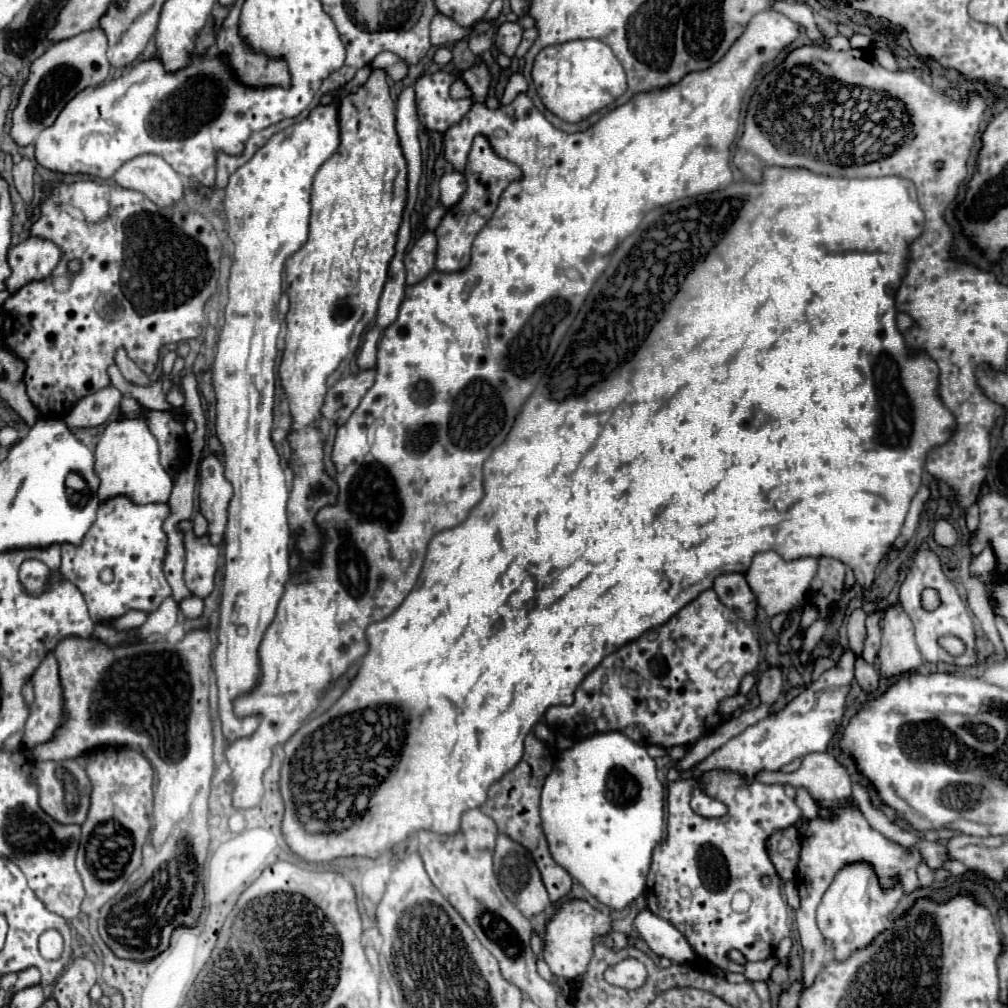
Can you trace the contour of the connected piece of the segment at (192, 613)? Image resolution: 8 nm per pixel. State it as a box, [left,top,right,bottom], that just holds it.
[180,597,204,619]

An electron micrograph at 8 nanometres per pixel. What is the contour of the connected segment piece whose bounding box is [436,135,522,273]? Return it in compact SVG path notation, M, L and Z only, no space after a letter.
M476 135L472 151L468 155L468 165L464 169L464 177L466 177L466 183L468 183L468 189L466 189L464 197L460 199L460 203L456 203L454 207L450 207L446 211L442 223L436 229L436 237L438 237L436 269L442 271L442 273L456 273L456 271L462 271L462 269L468 267L470 249L472 249L472 241L474 241L476 233L488 223L484 219L490 219L492 213L496 211L502 191L512 181L522 179L522 171L520 171L518 165L514 165L508 159L502 159L500 155L496 155L488 137Z

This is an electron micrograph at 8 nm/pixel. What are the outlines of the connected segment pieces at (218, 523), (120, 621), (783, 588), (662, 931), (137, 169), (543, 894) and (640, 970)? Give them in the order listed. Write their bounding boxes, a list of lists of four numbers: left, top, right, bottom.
[[200,455,232,545],[112,611,148,629],[746,551,818,617],[634,909,696,963],[114,155,184,207],[494,835,550,917],[604,959,646,989]]

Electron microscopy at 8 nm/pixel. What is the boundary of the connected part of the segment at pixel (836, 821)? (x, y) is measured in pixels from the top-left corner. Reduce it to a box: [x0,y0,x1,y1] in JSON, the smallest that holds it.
[796,807,922,987]

